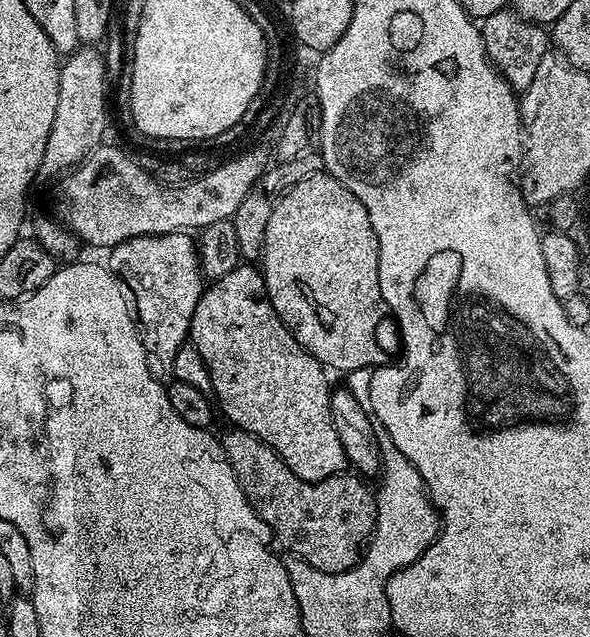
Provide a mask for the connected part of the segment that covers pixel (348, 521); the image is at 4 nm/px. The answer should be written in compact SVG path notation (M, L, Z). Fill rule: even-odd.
M231 426L228 429L221 436L223 453L270 539L280 549L283 547L287 556L304 560L322 572L345 572L358 564L374 534L376 497L372 489L367 489L363 485L366 483L355 474L316 481L297 478L283 459L268 444L261 442L261 438L244 428Z

